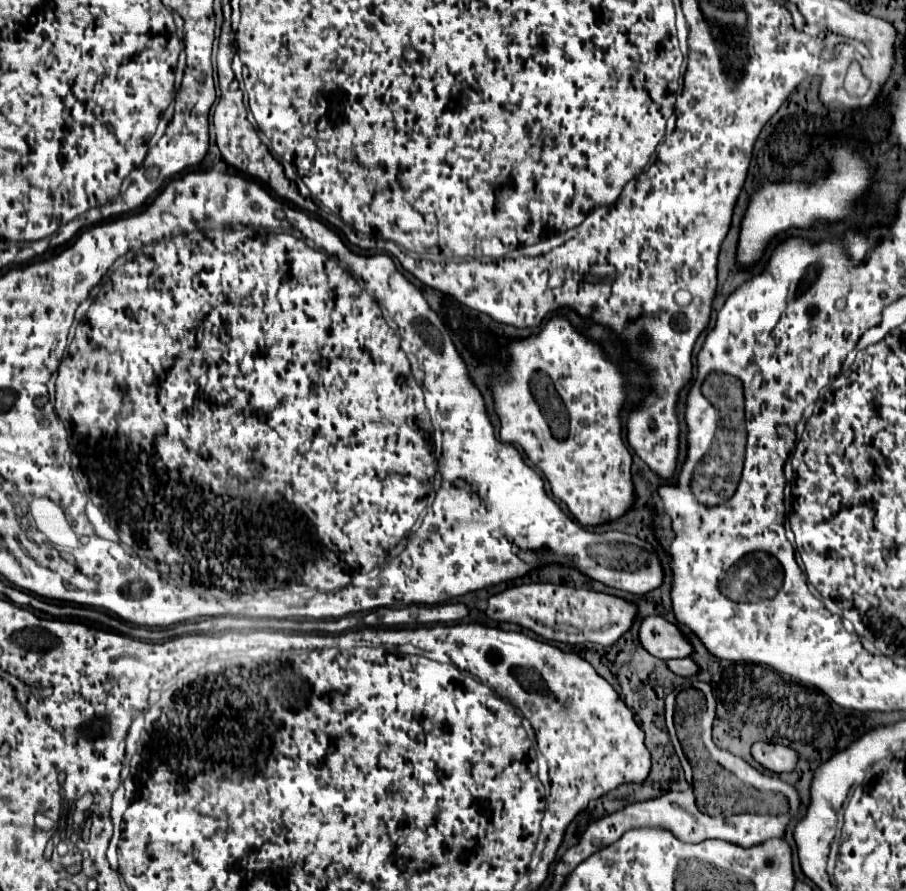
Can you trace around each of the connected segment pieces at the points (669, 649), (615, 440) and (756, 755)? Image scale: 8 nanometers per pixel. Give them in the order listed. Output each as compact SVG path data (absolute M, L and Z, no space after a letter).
M647 616L641 620L639 642L651 656L661 660L685 658L693 652L679 628L661 616Z
M551 318L547 324L543 324L539 336L533 336L529 340L523 340L519 344L513 346L513 362L509 362L509 370L507 370L509 378L493 378L491 380L491 390L495 396L495 410L497 416L501 420L501 440L509 442L509 444L519 444L525 454L529 456L529 460L545 474L545 478L551 484L551 492L557 500L561 500L563 504L567 504L569 512L579 520L579 524L583 526L597 526L603 522L609 522L613 518L623 516L633 502L633 482L631 482L631 454L621 438L621 422L619 422L619 412L621 412L621 404L625 400L625 374L621 372L621 364L617 362L609 362L603 356L601 346L597 346L595 342L587 340L585 336L581 336L565 318Z
M755 742L751 746L751 756L755 762L759 762L763 768L771 772L789 772L797 764L797 752L789 746L769 744L769 742Z

